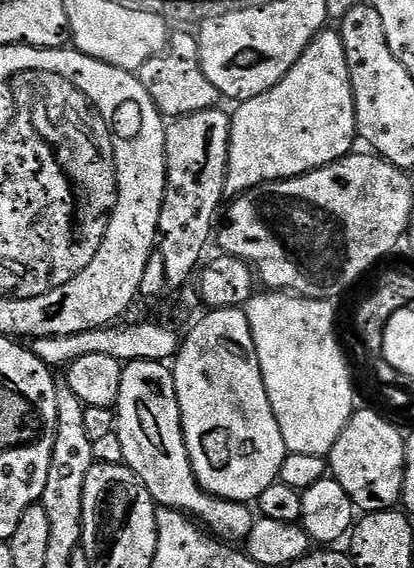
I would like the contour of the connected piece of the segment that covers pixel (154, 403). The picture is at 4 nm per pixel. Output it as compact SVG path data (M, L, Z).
M163 369L156 371L159 372L155 379L143 383L143 399L123 397L118 402L123 406L123 417L117 421L123 463L141 477L145 489L149 489L159 507L172 507L194 517L216 539L228 545L242 544L255 528L256 516L248 504L219 499L200 487L187 452L187 436L181 421L174 374L167 372L166 375Z

